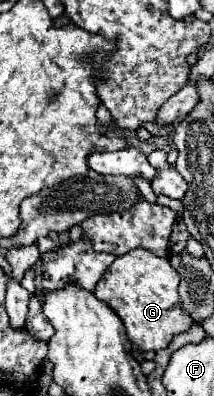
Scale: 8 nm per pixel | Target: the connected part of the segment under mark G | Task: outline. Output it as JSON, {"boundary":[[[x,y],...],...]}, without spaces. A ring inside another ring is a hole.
{"boundary":[[[136,248],[122,254],[108,266],[104,276],[98,280],[94,294],[120,316],[126,326],[128,340],[142,352],[148,352],[166,348],[176,334],[192,326],[190,316],[182,310],[178,282],[180,276],[170,266],[168,258],[154,256],[144,248]]]}

